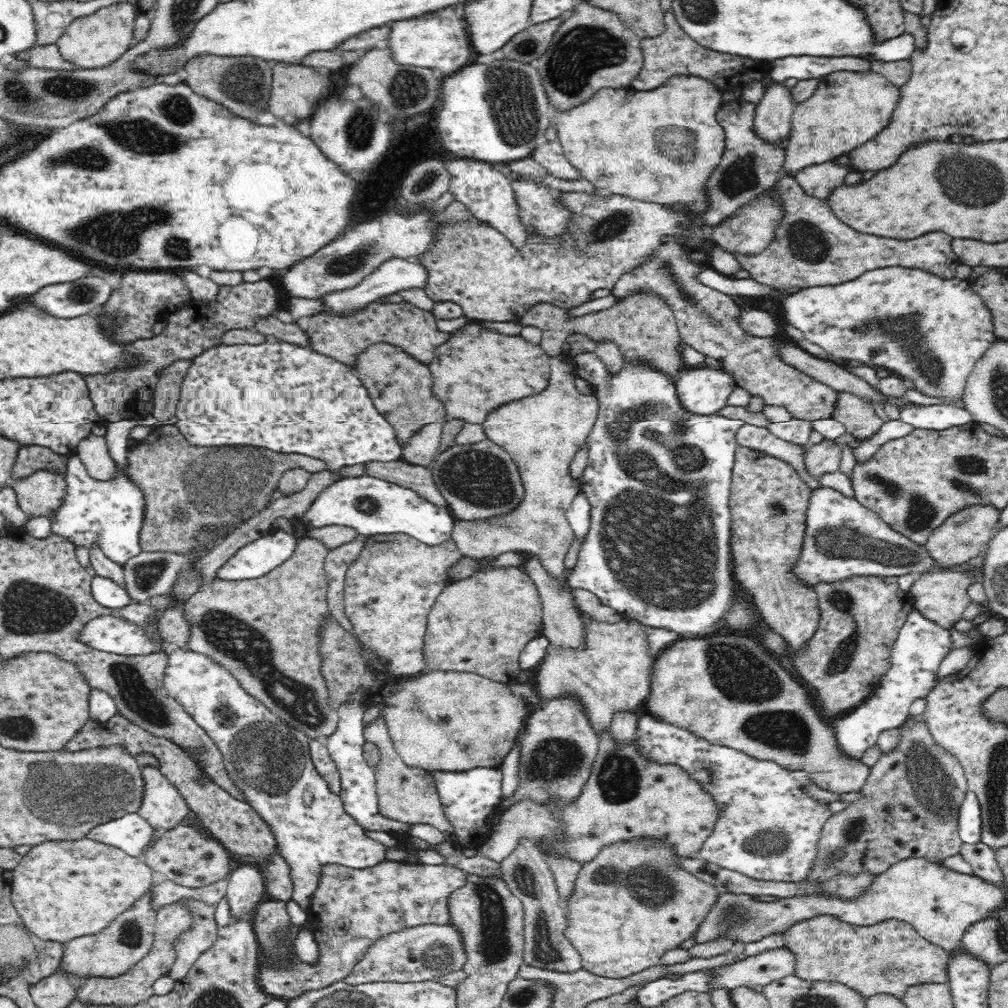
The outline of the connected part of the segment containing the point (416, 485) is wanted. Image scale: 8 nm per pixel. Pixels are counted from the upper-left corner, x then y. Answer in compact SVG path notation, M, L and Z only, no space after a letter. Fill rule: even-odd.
M404 460L388 462L368 462L365 474L370 478L380 478L414 490L420 497L442 508L449 509L448 502L434 483L430 466L410 464Z

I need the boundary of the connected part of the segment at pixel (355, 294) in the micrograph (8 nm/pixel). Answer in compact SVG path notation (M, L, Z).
M398 257L391 258L383 262L370 276L367 276L359 282L356 286L339 290L327 292L325 295L319 296L317 299L321 302L321 308L317 314L322 316L339 316L346 318L346 316L354 316L358 312L362 312L368 304L386 298L390 294L394 294L400 290L408 290L409 288L424 288L427 283L427 270L418 262L406 260Z

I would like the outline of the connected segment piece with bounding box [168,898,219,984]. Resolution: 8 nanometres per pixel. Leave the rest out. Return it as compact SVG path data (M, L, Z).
M184 898L180 902L192 913L193 921L189 929L181 932L173 942L176 960L168 976L176 981L176 984L186 977L201 952L208 950L216 942L219 931L215 920L216 906L194 898Z

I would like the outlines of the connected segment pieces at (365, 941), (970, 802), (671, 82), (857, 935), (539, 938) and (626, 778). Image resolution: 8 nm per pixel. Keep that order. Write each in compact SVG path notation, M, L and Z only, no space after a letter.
M384 860L366 869L324 866L308 912L311 933L318 943L319 961L296 961L286 970L277 970L270 961L261 961L258 974L261 989L270 996L287 1000L304 991L318 990L342 981L382 935L415 926L450 924L450 896L458 888L466 886L466 882L467 873L448 864L427 866Z
M969 790L958 810L958 835L963 843L974 844L982 839L981 816L980 801Z
M678 75L669 78L665 83L662 83L662 86L658 86L654 90L634 90L631 87L604 88L578 107L570 108L570 110L556 110L557 122L553 126L557 131L557 140L562 145L565 158L576 170L579 170L582 179L607 194L617 194L618 196L633 198L642 202L665 204L669 208L674 208L678 214L684 212L689 216L685 224L685 233L683 234L685 236L684 247L689 251L700 251L704 250L705 247L710 247L708 244L712 244L712 225L710 223L704 225L704 221L702 221L704 212L710 210L710 202L712 202L712 197L708 197L708 192L706 192L706 186L708 186L708 180L710 180L712 172L718 168L718 164L722 163L724 148L726 148L724 127L716 120L718 109L723 104L722 94L723 92L712 81L694 75Z
M823 915L797 922L794 926L790 926L783 935L785 946L794 953L796 959L796 977L802 981L810 983L834 981L834 983L859 992L866 999L870 996L876 996L876 994L891 994L902 999L906 990L915 985L949 982L947 968L950 958L949 952L928 942L918 934L918 931L911 924L901 920L884 920L884 922L878 922L872 926L856 926L837 917Z
M526 839L520 840L518 848L500 864L506 886L518 901L522 901L524 908L523 962L558 972L582 970L580 953L566 937L566 908L561 903L545 856L537 850L536 844Z
M604 730L599 733L598 754L588 782L584 784L580 796L561 810L561 832L564 842L554 843L554 846L544 843L544 851L586 864L594 860L606 846L645 838L653 842L662 840L669 846L676 847L675 852L680 858L695 857L714 830L717 819L717 804L685 770L675 764L660 765L659 762L645 758L639 752L637 738L630 744L618 744L611 737L609 730Z

